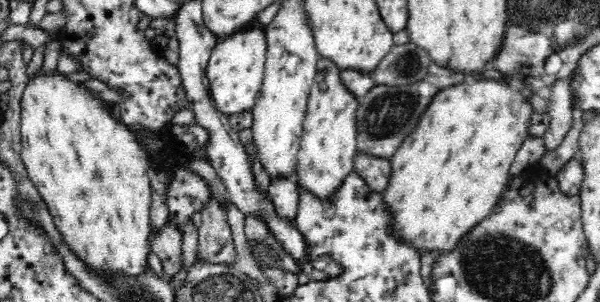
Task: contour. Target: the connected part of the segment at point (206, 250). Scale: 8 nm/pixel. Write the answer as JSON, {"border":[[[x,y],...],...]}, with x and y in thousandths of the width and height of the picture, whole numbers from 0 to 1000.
{"border":[[[343,606],[343,619],[350,632],[350,649],[338,669],[333,695],[328,874],[350,864],[390,877],[397,831],[378,719],[385,666],[380,656],[373,669],[360,662],[360,642],[353,642],[353,616]]]}

